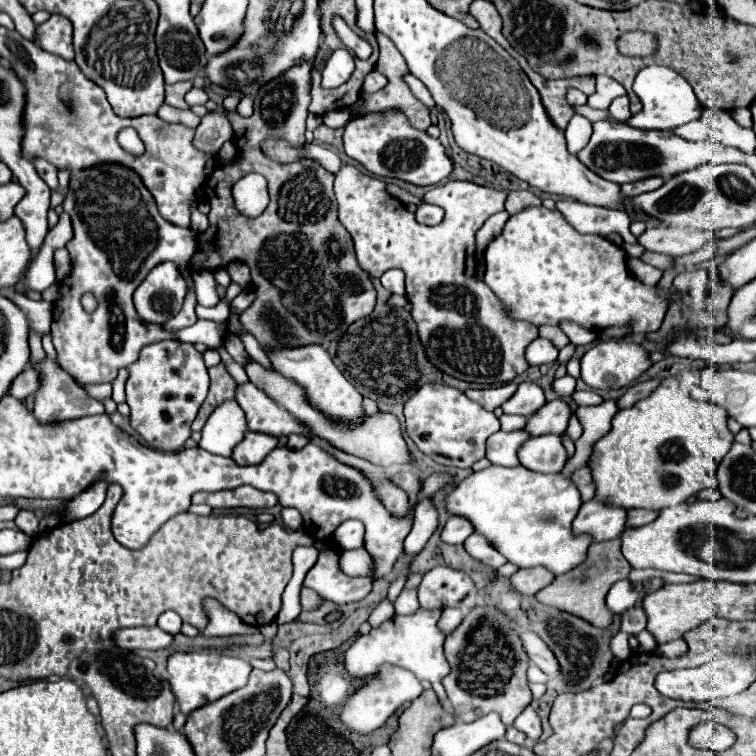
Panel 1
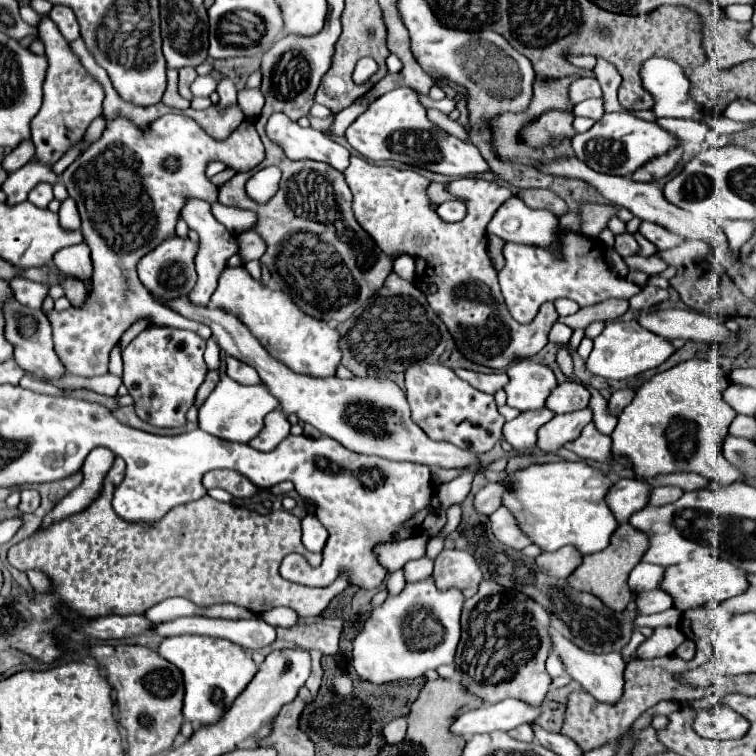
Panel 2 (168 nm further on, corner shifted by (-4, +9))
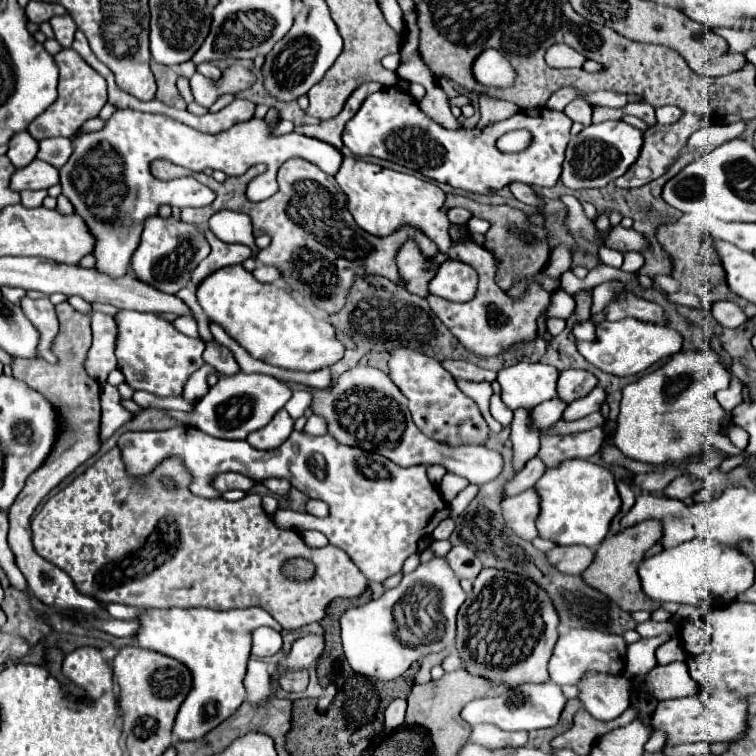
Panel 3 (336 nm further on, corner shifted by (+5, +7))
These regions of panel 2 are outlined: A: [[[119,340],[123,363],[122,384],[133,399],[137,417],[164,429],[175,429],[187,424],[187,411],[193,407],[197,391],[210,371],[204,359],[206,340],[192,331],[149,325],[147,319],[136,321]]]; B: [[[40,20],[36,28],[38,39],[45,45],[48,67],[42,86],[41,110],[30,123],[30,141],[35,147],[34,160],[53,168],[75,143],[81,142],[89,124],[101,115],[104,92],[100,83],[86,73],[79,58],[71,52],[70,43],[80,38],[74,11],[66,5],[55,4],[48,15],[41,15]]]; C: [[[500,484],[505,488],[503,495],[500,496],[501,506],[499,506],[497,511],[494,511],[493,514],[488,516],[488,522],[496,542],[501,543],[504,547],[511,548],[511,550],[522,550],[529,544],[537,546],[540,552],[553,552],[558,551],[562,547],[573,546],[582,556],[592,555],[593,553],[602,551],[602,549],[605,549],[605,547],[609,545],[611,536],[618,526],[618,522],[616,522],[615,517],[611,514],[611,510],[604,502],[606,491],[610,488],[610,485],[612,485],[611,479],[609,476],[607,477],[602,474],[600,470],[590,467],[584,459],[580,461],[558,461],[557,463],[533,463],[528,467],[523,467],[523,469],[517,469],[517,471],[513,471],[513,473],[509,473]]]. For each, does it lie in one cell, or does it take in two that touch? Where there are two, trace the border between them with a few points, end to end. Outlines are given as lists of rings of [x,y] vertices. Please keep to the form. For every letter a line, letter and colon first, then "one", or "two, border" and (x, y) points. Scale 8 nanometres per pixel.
A: two, border (148, 326), (134, 338), (121, 351)
B: two, border (48, 15), (60, 34), (69, 43)
C: two, border (501, 506), (509, 512), (515, 524), (531, 543)

